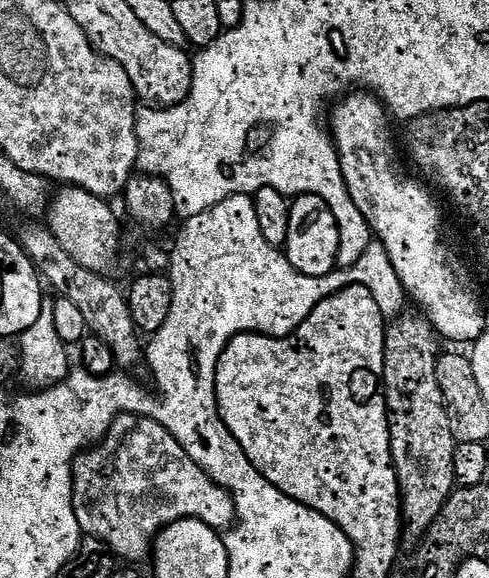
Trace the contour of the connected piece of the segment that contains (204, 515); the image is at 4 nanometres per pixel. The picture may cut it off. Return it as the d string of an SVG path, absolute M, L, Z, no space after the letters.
M118 415L113 421L113 425L108 429L107 436L75 458L71 472L73 473L73 509L77 513L80 532L82 532L84 536L100 539L108 543L120 560L143 559L146 555L148 558L148 556L152 554L155 538L158 537L160 531L164 531L169 525L173 525L173 521L200 519L205 525L216 529L230 528L232 524L236 522L235 500L231 492L215 482L210 475L203 472L202 469L191 460L189 453L185 453L185 449L180 445L178 438L172 435L166 427L163 427L157 421L146 419L144 415Z

